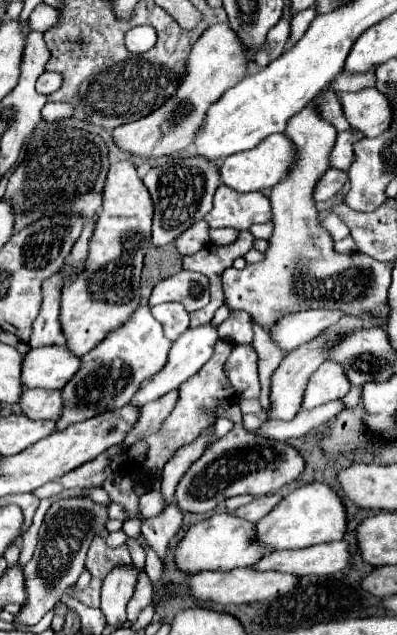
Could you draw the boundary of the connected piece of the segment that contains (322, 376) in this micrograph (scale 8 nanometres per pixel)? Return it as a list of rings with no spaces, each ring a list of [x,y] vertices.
[[[323,363],[309,379],[301,409],[313,409],[333,399],[341,399],[349,393],[351,383],[345,379],[345,373],[337,363]]]

